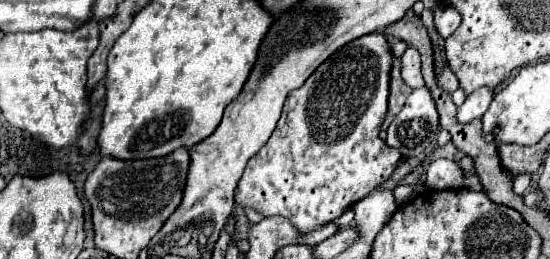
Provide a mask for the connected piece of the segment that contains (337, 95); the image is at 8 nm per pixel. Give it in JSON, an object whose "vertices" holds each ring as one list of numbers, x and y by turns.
{"vertices":[[374,32,342,46,336,50,336,54,322,62,306,84,290,92,286,98,282,118,278,120,272,138,256,156,250,158,242,178,238,180,234,194,236,202,254,208,264,218,276,214,286,216,292,226,298,228,298,232,308,234,328,222,334,222,358,200,386,182,400,162,398,150,388,148,378,136,388,104,390,60,390,44,386,42,384,34]]}

